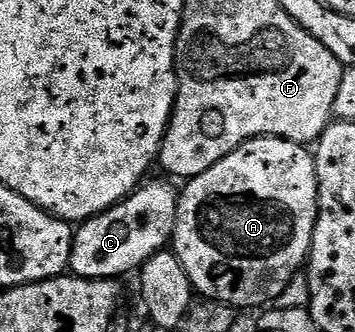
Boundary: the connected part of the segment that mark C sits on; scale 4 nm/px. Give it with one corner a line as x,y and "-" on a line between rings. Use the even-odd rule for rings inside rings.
148,181
103,214
78,223
69,267
74,277
119,280
122,274
138,271
152,256
172,245
180,191
174,181
163,181
167,182

